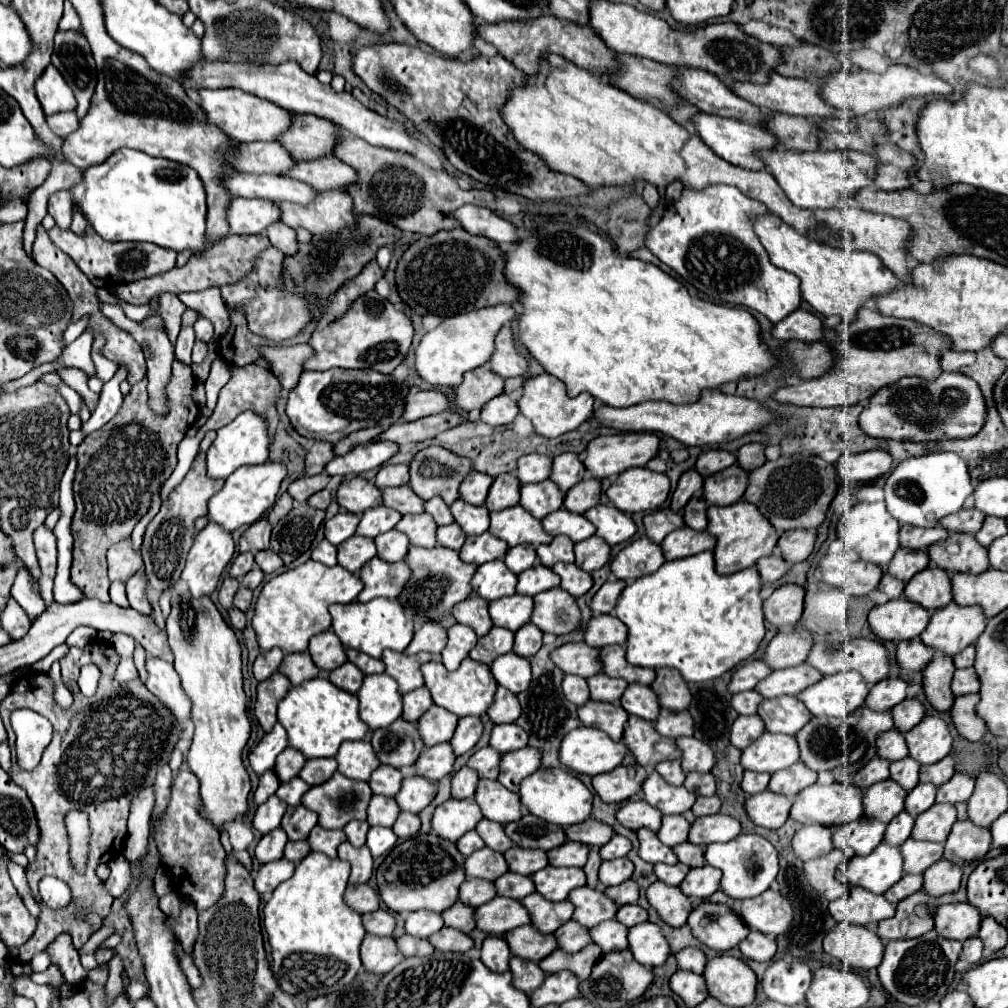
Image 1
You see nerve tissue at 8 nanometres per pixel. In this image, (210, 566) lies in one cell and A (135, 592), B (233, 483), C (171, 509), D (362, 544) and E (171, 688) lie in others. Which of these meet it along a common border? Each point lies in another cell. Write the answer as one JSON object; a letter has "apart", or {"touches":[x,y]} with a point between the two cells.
{"A":"apart","B":{"touches":[220,525]},"C":{"touches":[186,557]},"D":"apart","E":"apart"}

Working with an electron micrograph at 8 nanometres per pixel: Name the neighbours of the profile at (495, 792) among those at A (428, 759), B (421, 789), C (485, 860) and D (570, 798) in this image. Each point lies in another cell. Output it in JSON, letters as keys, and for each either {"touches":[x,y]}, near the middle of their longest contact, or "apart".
{"A":"apart","B":"apart","C":"apart","D":{"touches":[520,802]}}

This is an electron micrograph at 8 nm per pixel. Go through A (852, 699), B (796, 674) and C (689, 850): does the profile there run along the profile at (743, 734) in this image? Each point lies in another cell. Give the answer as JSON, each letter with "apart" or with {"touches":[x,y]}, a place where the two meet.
{"A":"apart","B":"apart","C":"apart"}

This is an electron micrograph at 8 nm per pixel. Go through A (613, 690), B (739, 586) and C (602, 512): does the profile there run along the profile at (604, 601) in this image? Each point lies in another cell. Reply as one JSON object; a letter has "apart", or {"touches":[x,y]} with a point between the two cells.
{"A":"apart","B":{"touches":[617,598]},"C":"apart"}

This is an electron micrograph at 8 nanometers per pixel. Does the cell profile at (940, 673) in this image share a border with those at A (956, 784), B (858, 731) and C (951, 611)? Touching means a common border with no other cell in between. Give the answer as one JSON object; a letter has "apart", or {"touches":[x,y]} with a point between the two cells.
{"A":"apart","B":"apart","C":{"touches":[944,653]}}

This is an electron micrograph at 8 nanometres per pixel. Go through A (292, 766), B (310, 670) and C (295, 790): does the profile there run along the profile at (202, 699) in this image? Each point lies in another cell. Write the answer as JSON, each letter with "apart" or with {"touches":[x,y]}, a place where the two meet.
{"A":"apart","B":"apart","C":"apart"}

